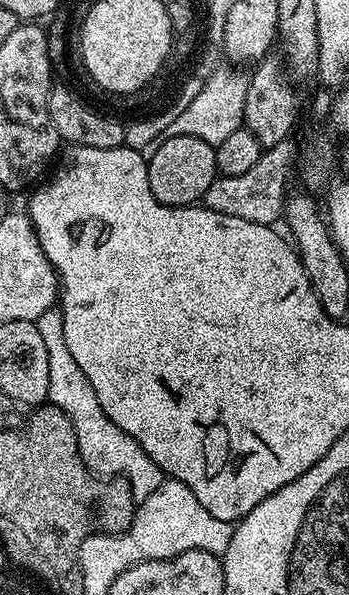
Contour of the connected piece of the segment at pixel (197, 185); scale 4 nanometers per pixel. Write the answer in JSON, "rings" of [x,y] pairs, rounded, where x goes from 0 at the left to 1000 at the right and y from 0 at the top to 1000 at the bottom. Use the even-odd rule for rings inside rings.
{"rings":[[[547,227],[464,234],[427,255],[418,277],[436,331],[484,348],[539,348],[576,338],[596,311],[628,296],[613,249],[616,242]]]}

